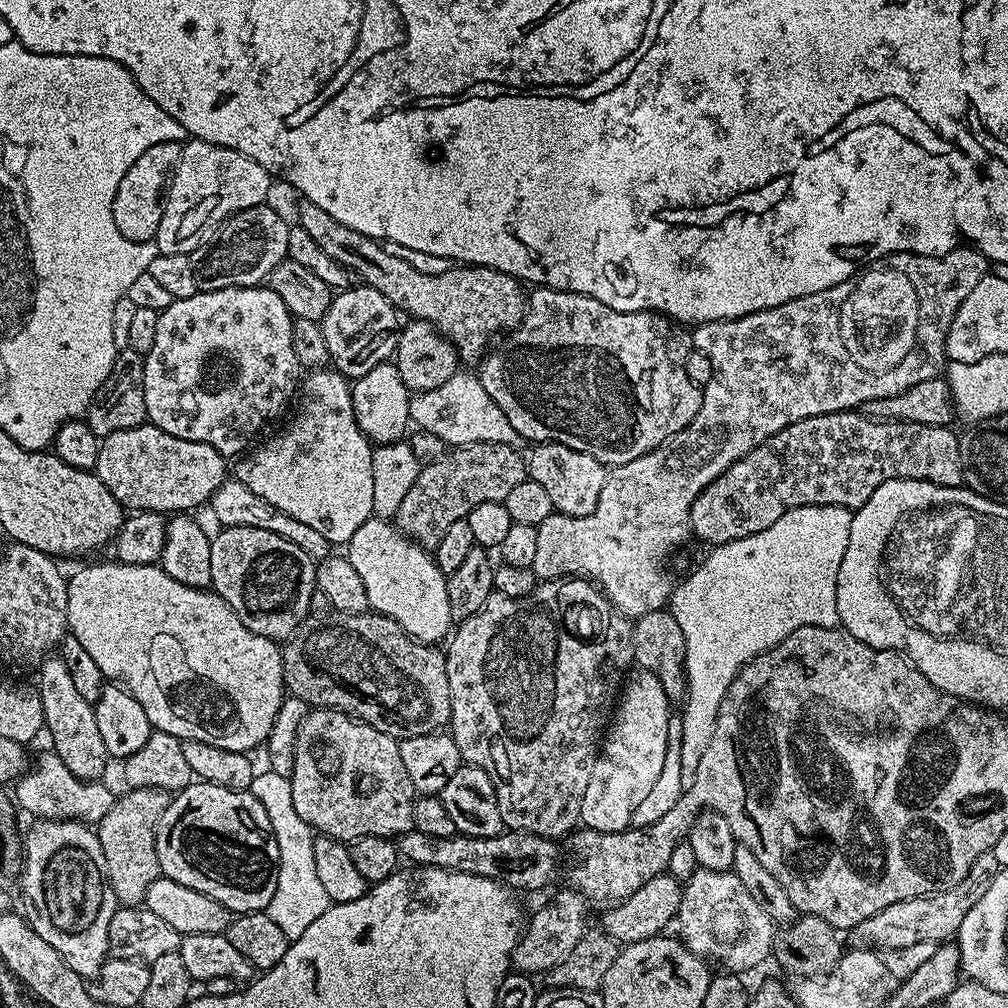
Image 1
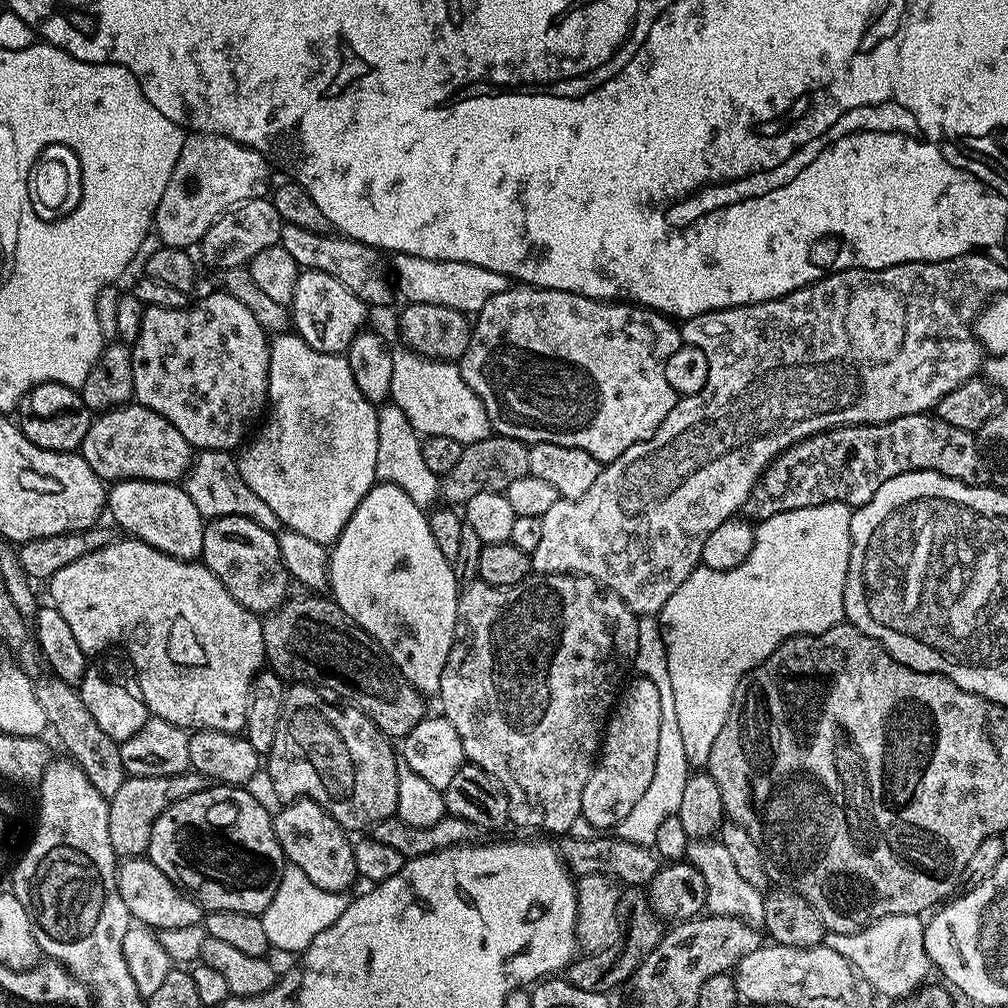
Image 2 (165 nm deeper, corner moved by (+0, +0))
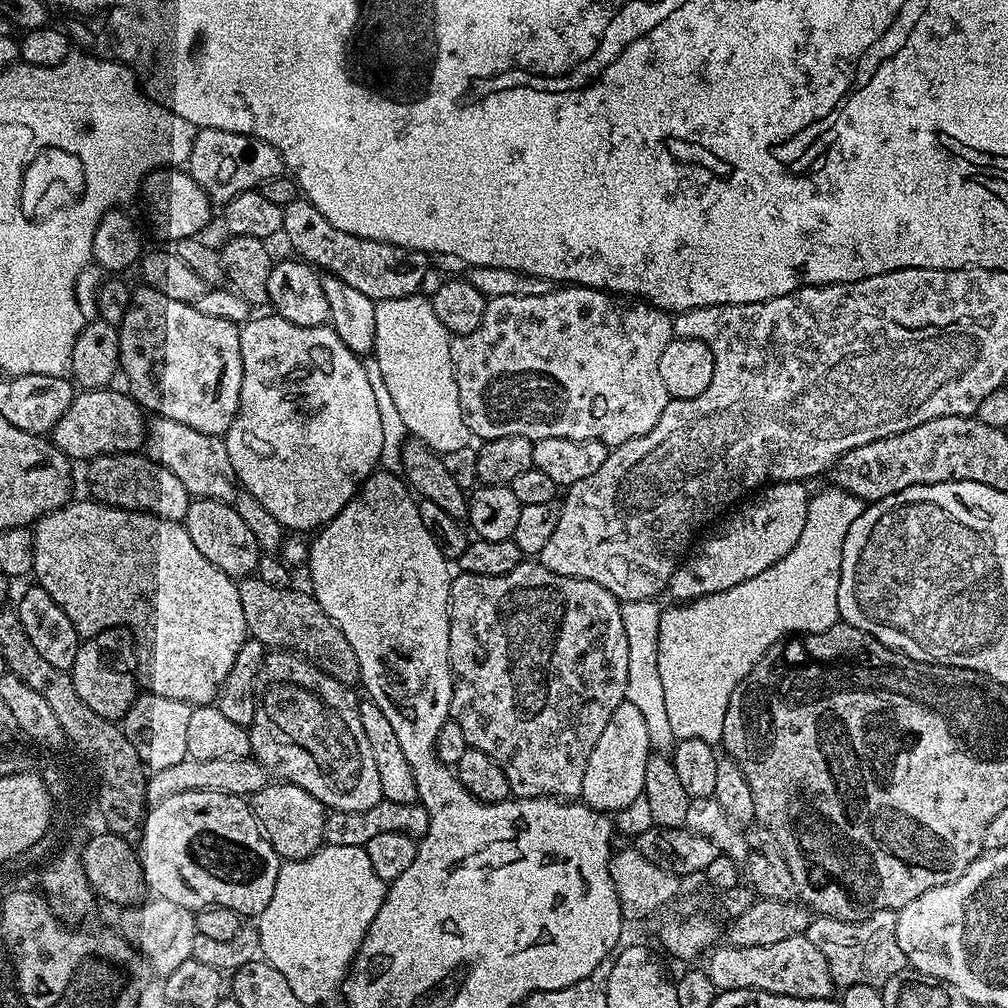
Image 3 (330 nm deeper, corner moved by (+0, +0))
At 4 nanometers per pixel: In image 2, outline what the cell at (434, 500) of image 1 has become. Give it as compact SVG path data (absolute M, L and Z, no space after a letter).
M495 434L469 444L462 450L462 458L458 458L454 470L450 470L442 478L442 496L452 506L462 506L474 494L483 492L503 492L510 486L510 482L529 475L528 470L529 445L522 440L515 440L509 436Z

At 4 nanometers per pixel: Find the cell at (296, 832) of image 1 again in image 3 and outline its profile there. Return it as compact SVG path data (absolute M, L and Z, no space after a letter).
M338 846L334 855L336 868L281 867L274 898L270 898L270 906L258 917L263 959L290 982L294 995L310 1006L328 1004L341 995L352 960L384 902L386 891L386 882L374 874L370 854L366 854L364 847Z

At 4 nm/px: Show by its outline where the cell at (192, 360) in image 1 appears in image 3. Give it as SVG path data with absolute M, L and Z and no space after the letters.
M147 286L133 291L118 327L122 376L128 379L127 391L145 413L223 437L240 408L240 328L226 318L206 318L195 304L174 302Z

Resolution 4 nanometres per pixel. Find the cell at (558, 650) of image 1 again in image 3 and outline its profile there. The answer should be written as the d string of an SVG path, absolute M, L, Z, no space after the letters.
M539 562L520 564L510 574L501 576L483 576L460 572L450 584L450 603L448 605L448 621L450 622L450 662L452 663L452 710L450 718L462 726L462 734L466 734L466 742L470 748L482 750L490 754L498 766L506 774L510 782L510 793L513 797L529 800L535 796L553 798L576 798L582 790L582 774L586 774L586 762L590 762L590 750L598 743L602 730L606 730L606 722L610 722L610 714L618 710L618 706L626 694L626 669L630 666L630 646L626 644L626 626L622 624L620 613L621 601L617 600L610 590L598 586L598 582L570 578L562 574L554 574L546 570Z

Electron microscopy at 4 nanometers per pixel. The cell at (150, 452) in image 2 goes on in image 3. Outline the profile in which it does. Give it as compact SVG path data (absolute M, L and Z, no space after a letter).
M111 387L80 390L72 405L62 414L50 439L65 456L73 461L87 462L93 456L115 452L140 452L146 444L146 413L127 391L112 392Z

